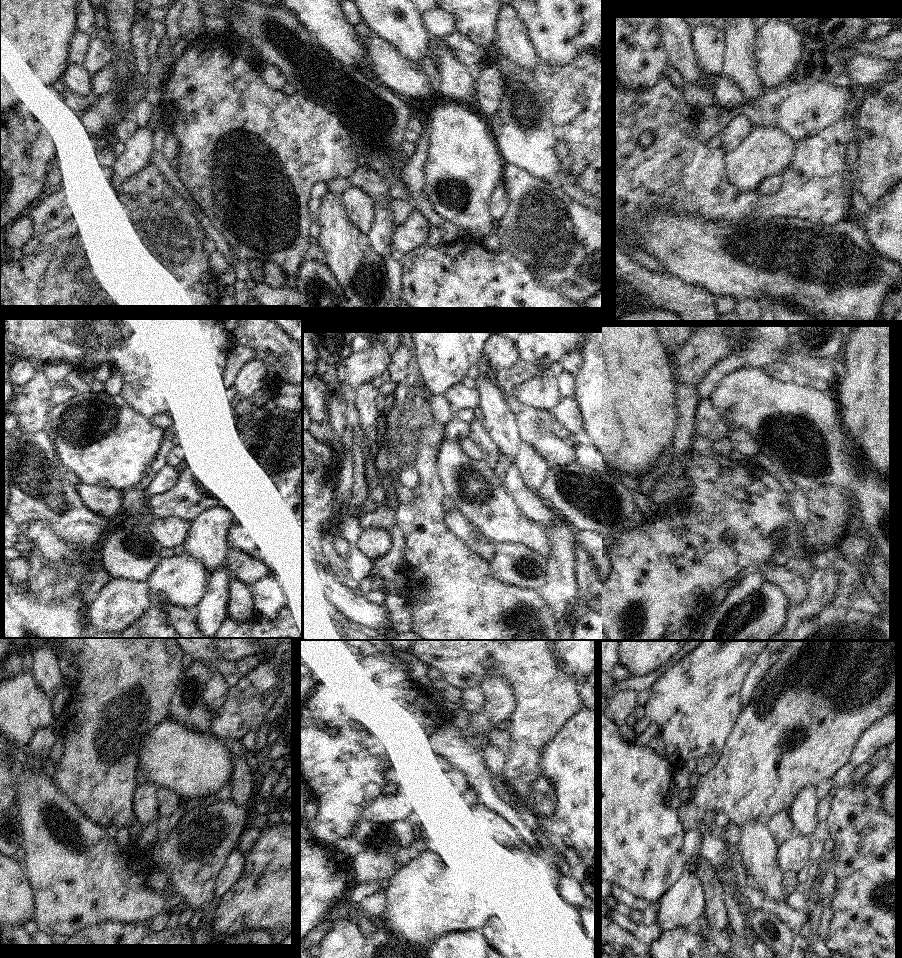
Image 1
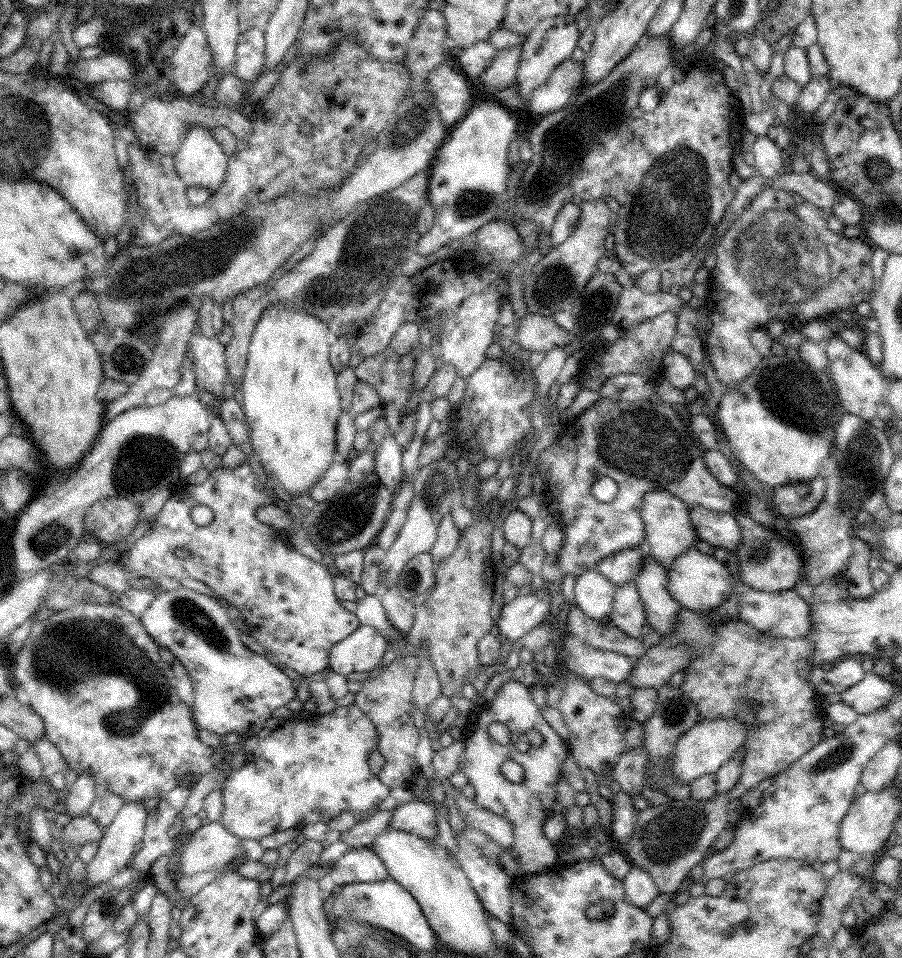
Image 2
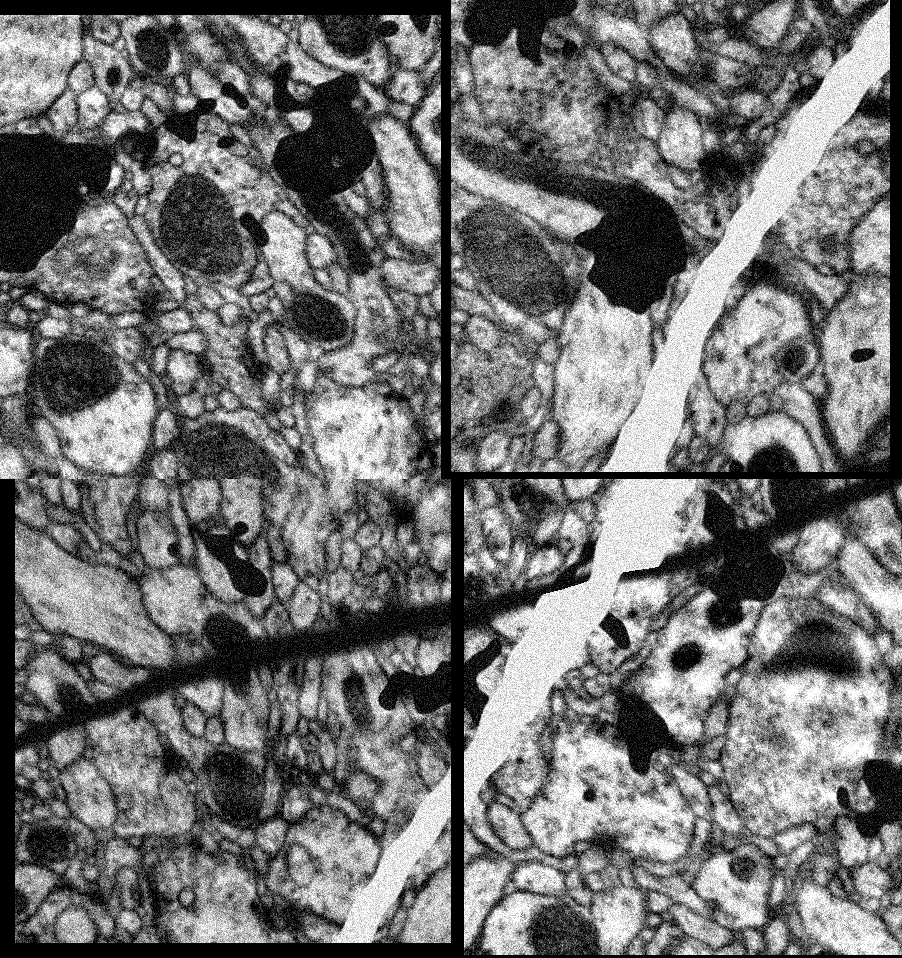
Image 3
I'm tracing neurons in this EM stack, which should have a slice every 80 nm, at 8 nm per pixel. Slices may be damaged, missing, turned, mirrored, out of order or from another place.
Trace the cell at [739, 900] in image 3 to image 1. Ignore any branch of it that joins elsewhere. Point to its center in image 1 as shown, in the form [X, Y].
[687, 900]

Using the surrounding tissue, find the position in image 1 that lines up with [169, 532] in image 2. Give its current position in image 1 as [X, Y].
[775, 516]

